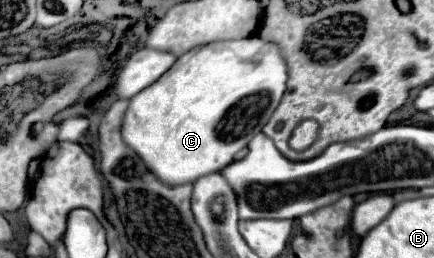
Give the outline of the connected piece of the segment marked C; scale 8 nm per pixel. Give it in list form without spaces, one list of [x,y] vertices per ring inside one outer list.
[[[258,36],[210,42],[206,46],[192,48],[182,54],[154,84],[130,98],[122,118],[122,142],[136,152],[148,172],[152,172],[162,184],[192,184],[194,180],[218,172],[226,164],[234,162],[234,154],[262,132],[286,90],[286,78],[286,64],[278,54],[278,46],[264,42]]]

